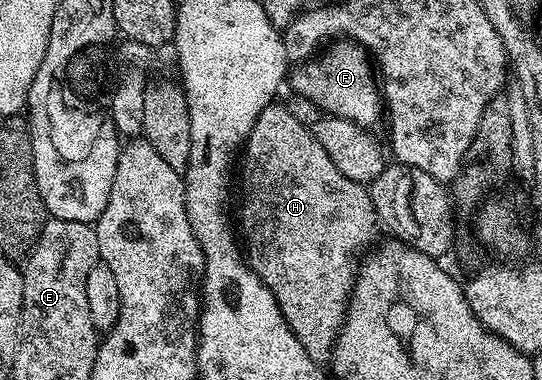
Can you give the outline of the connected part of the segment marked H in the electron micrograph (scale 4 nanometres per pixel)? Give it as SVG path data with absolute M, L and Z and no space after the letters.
M279 101L261 109L261 117L253 121L253 129L241 148L241 163L242 159L243 172L237 175L237 231L247 265L273 293L289 329L305 347L305 353L315 364L326 364L347 318L347 305L357 286L355 251L363 251L376 242L377 220L370 190L362 183L349 181L349 177L333 165L329 153L321 149L314 130L290 116L289 109Z

